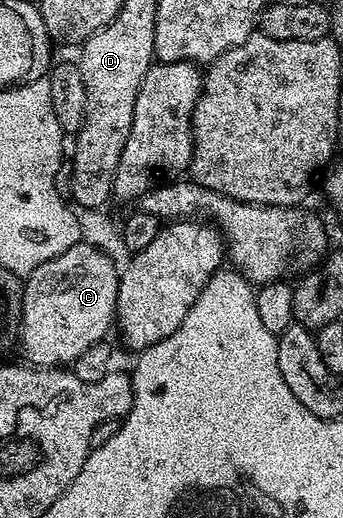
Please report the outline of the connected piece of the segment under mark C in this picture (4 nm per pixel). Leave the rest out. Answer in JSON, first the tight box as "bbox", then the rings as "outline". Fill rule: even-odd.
{"bbox":[18,244,120,368],"outline":[[[85,244],[72,246],[62,256],[46,260],[34,272],[27,275],[24,282],[24,304],[20,315],[18,347],[24,353],[23,361],[33,366],[45,368],[67,367],[86,348],[105,341],[104,333],[114,326],[116,293],[120,287],[120,272],[98,247]]]}

